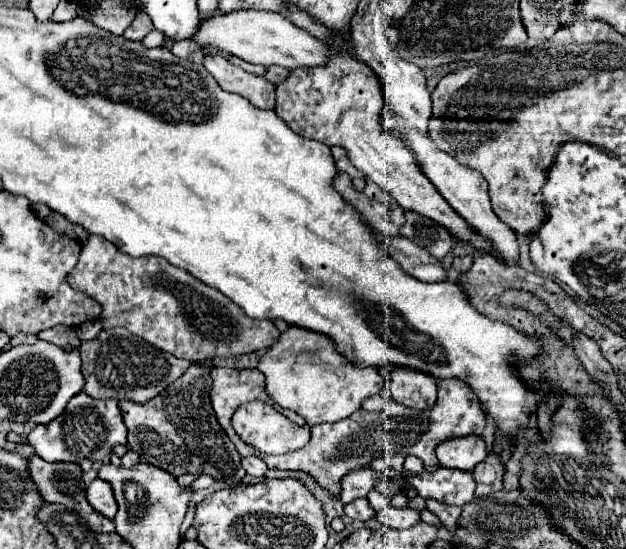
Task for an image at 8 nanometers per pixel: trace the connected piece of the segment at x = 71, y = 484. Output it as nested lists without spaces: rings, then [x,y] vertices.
[[[33,456],[33,458],[29,458],[29,472],[31,472],[33,482],[37,484],[37,488],[39,488],[41,496],[43,496],[43,500],[61,504],[61,506],[65,506],[65,508],[69,508],[69,510],[75,510],[77,514],[81,514],[81,516],[89,522],[89,528],[91,528],[93,532],[115,532],[113,520],[103,518],[103,514],[91,510],[91,504],[89,504],[87,498],[85,498],[85,484],[83,484],[83,480],[81,480],[81,468],[79,468],[79,464],[47,462],[47,460],[39,458],[39,456]]]

